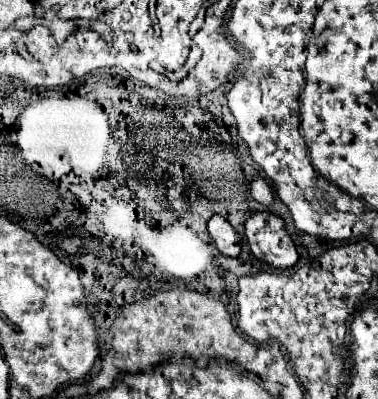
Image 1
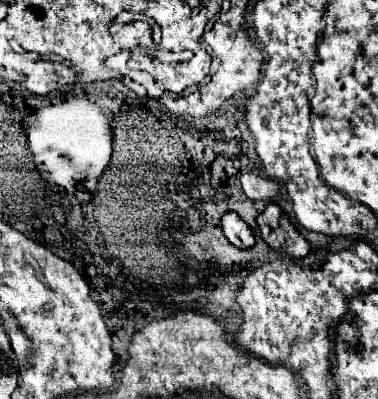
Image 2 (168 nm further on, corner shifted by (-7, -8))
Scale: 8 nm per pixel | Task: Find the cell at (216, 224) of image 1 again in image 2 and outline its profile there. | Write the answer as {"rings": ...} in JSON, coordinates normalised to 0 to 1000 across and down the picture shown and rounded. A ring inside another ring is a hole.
{"rings":[[[598,531],[587,541],[587,576],[593,576],[593,591],[624,622],[661,622],[661,617],[672,617],[672,586],[667,586],[661,566],[624,531]]]}

